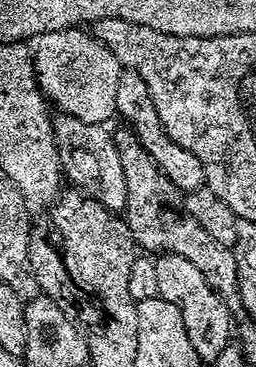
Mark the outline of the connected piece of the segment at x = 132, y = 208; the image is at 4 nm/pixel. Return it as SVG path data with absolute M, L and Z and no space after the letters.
M124 126L115 127L112 132L112 139L116 150L120 154L120 167L124 169L124 190L126 191L126 207L124 209L124 223L126 229L129 230L130 236L134 239L135 245L143 253L146 254L169 254L186 258L188 262L192 262L192 266L196 266L196 270L200 270L200 274L204 276L210 289L217 293L222 298L237 297L237 266L236 256L229 247L215 243L212 238L208 238L208 234L204 230L200 230L200 224L190 216L187 216L185 211L173 208L166 201L166 196L162 191L167 191L168 185L166 177L154 165L153 160L143 148L140 142L136 139L133 132Z

